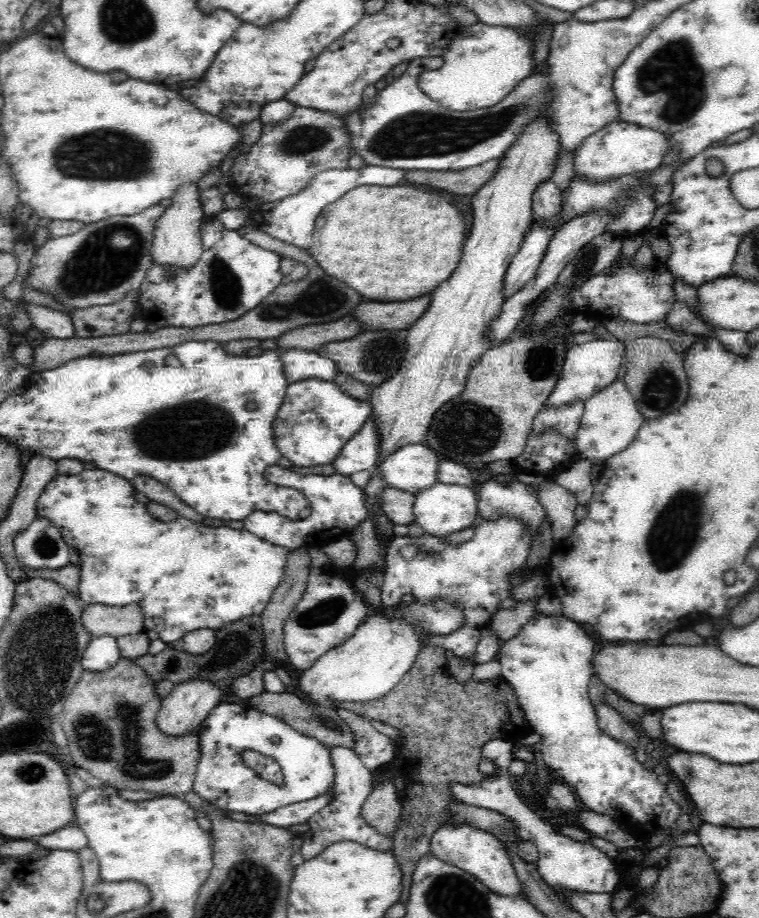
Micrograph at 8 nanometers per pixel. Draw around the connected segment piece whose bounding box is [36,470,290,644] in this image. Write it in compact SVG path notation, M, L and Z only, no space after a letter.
M84 470L78 476L56 476L42 492L36 514L50 520L68 548L80 552L80 586L78 596L84 606L140 606L146 632L156 630L166 644L182 640L188 632L220 630L246 616L262 616L280 586L288 562L288 548L256 538L248 530L232 530L226 526L202 526L188 518L160 522L150 516L146 504L136 502L136 488L130 480L106 472Z

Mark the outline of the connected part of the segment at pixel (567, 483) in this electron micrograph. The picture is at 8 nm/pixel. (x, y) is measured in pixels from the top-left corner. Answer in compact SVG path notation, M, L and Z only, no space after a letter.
M576 460L564 472L556 474L556 484L560 484L562 488L566 488L568 492L572 492L580 504L588 504L592 500L592 494L594 494L592 476L590 476L590 468L594 464L602 464L604 466L604 462Z

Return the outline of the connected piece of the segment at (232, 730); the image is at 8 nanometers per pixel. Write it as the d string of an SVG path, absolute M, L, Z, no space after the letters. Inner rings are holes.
M220 702L200 724L200 762L194 780L194 792L222 812L264 816L276 812L278 808L324 796L330 788L334 788L334 782L336 772L330 748L320 744L316 738L296 732L296 728L290 728L276 716L258 712L250 706L244 708L240 704ZM246 750L258 752L262 760L272 756L274 764L280 764L282 768L284 786L278 788L248 768L242 760Z

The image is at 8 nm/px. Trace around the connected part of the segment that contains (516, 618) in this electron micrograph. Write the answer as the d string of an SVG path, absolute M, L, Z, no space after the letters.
M538 600L534 604L518 602L514 610L498 610L488 622L488 632L498 636L502 642L514 638L520 632L520 628L524 628L524 624L536 614L536 604Z

